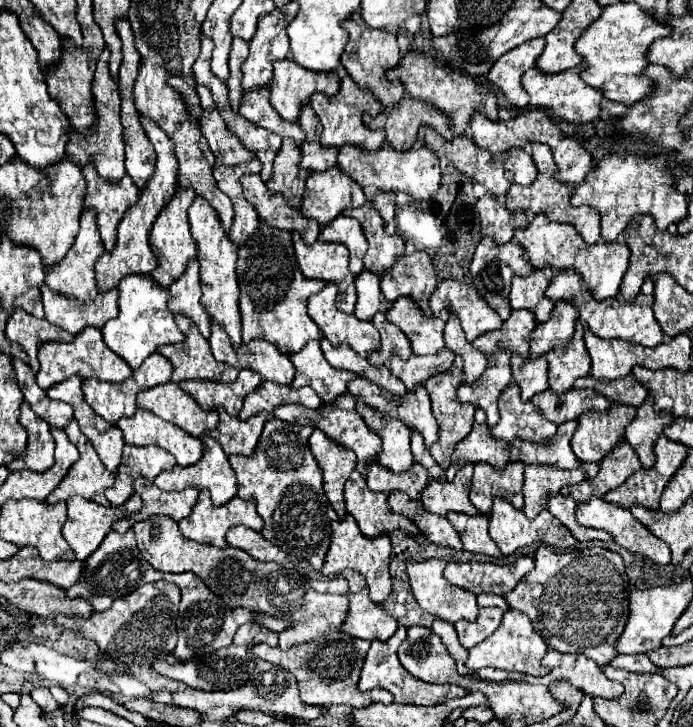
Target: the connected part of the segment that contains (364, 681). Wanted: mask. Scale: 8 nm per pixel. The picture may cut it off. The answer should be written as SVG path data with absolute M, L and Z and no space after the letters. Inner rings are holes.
M398 626L396 634L390 640L386 640L386 642L374 640L372 642L372 646L368 650L368 656L366 656L366 662L364 662L364 668L362 668L362 674L360 674L360 690L384 688L394 696L394 702L418 704L418 706L434 706L434 704L442 704L450 698L462 698L462 696L468 694L468 690L462 688L462 686L456 686L456 684L426 684L426 682L414 678L412 674L408 674L404 670L404 666L400 664L398 656L396 656L396 650L398 650L398 646L404 638L406 638L406 628Z

